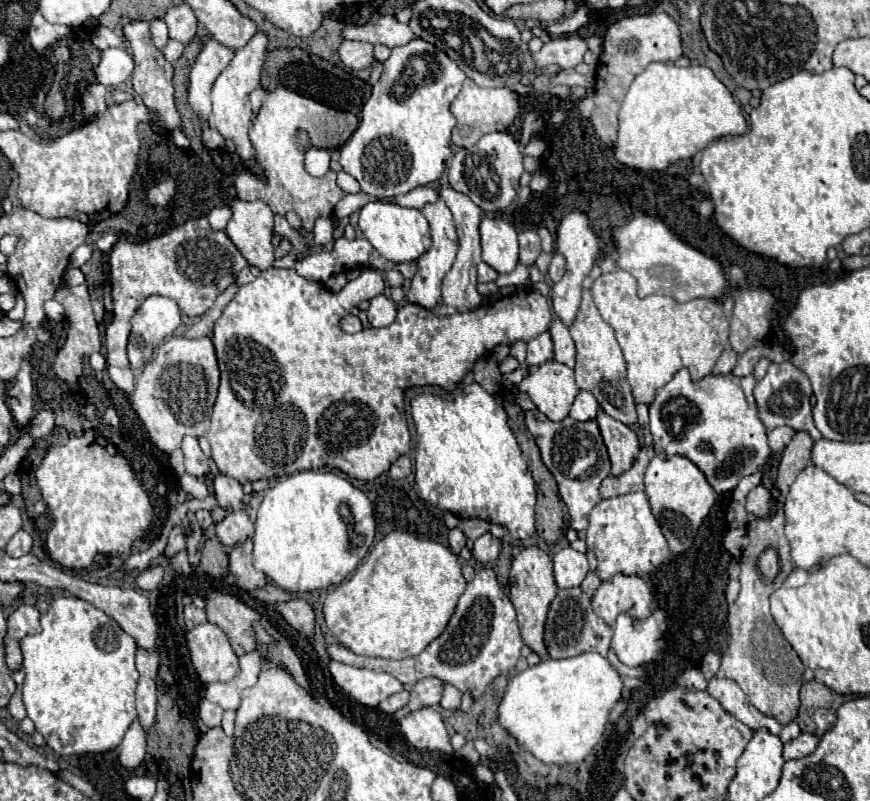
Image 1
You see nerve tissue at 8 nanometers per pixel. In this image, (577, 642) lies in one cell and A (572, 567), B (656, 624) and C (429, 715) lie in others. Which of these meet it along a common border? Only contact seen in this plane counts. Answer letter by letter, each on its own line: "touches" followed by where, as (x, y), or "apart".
A: touches (569, 588)
B: touches (612, 636)
C: apart

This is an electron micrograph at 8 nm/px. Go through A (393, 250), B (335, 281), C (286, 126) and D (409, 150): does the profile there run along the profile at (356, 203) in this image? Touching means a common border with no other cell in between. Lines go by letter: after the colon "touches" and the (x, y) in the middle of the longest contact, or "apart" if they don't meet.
A: touches (368, 203)
B: apart
C: touches (336, 203)
D: touches (370, 195)

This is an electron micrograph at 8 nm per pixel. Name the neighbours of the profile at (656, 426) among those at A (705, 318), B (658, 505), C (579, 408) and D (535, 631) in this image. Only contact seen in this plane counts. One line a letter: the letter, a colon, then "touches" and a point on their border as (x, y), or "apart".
A: touches (673, 377)
B: touches (694, 464)
C: apart
D: apart

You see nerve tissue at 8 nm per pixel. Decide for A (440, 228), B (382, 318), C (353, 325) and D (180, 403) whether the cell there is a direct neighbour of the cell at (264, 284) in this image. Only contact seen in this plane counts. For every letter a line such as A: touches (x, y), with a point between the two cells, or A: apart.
A: touches (417, 305)
B: touches (387, 325)
C: touches (345, 331)
D: touches (218, 384)

